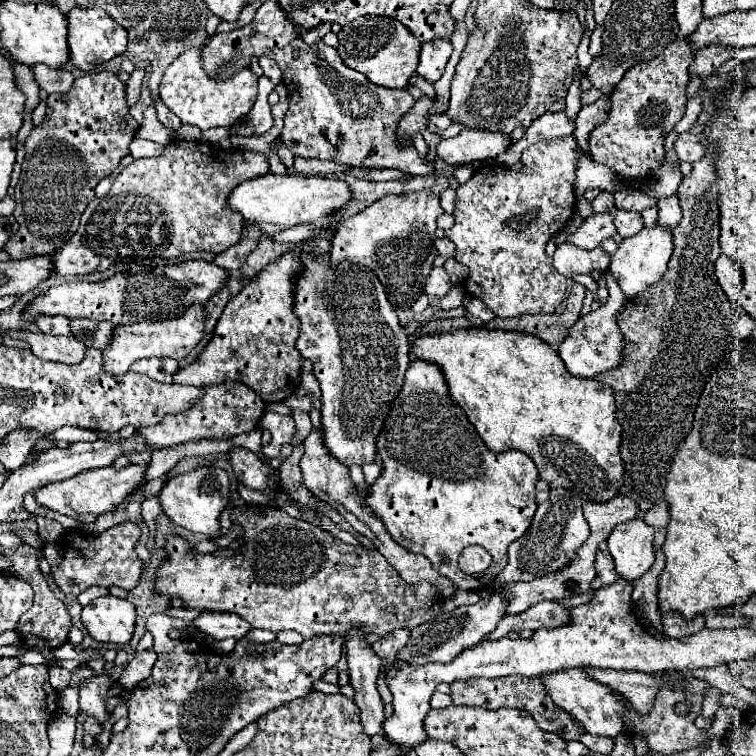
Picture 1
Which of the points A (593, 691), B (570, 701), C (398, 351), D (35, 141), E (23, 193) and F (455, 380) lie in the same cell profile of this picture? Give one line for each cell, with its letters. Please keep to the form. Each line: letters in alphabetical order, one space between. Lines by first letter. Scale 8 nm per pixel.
A B
C
D E
F

